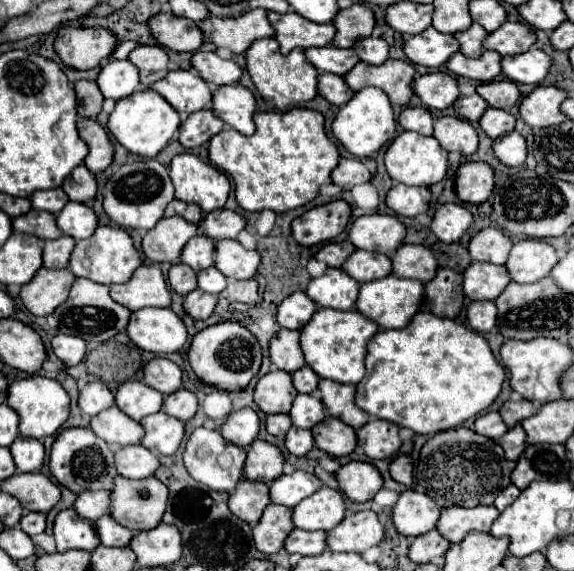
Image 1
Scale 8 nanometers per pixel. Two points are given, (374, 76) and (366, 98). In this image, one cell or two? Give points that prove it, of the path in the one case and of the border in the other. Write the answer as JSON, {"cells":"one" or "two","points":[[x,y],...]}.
{"cells":"two","points":[[354,92],[361,91],[365,87],[381,89],[381,91],[387,94],[389,101],[394,106]]}

